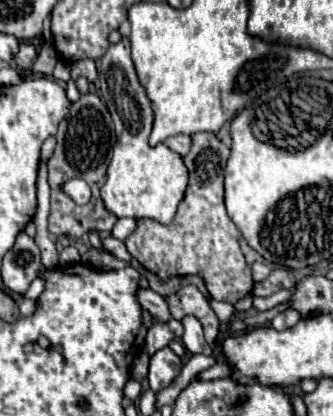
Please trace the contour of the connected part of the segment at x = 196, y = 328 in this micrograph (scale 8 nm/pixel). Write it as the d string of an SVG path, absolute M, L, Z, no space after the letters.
M185 316L181 320L183 324L183 344L191 354L205 354L211 356L211 346L205 342L203 338L203 328L199 324L199 320L195 320L195 316Z

